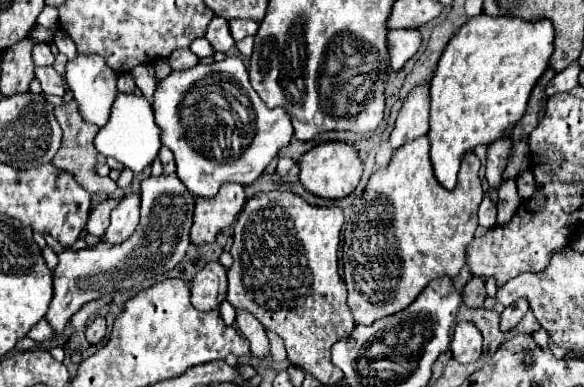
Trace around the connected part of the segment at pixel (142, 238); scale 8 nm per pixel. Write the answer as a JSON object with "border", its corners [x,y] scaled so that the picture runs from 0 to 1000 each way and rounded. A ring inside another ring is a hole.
{"border":[[[303,450],[255,455],[241,470],[241,574],[235,594],[207,630],[187,630],[170,620],[163,636],[149,636],[135,651],[111,641],[101,656],[101,682],[91,703],[91,775],[84,786],[80,827],[94,863],[104,863],[118,822],[149,780],[166,775],[180,760],[214,755],[228,739],[248,729],[255,713],[276,713],[296,698],[320,651],[320,610],[330,574],[334,506],[307,470]],[[265,537],[265,568],[262,568]],[[265,594],[265,615],[252,620],[252,599]]]}

